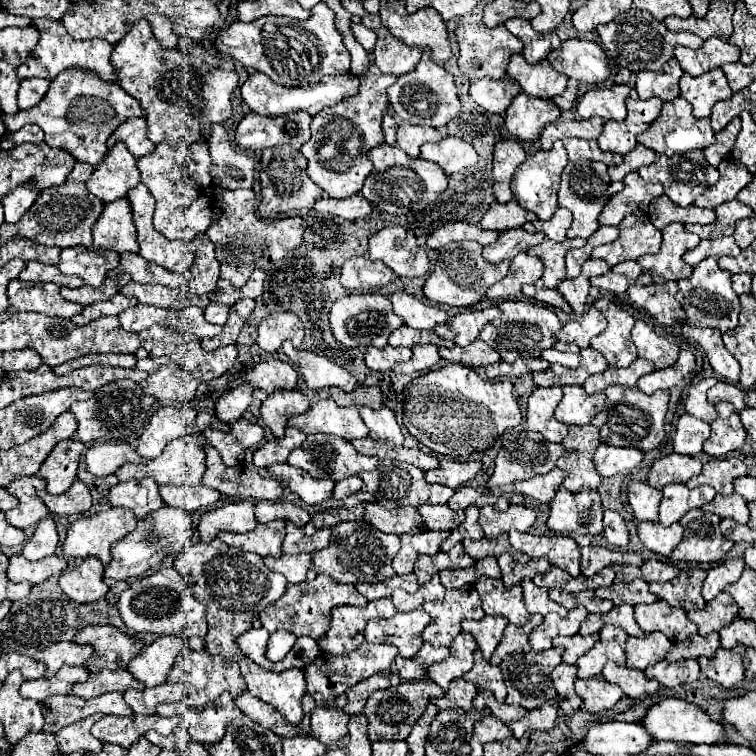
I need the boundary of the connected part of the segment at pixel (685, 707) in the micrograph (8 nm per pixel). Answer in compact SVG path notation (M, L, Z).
M664 698L662 702L654 704L646 718L642 720L646 730L652 734L654 740L666 740L666 742L694 742L694 744L722 744L726 742L724 726L710 718L710 714L704 708L698 708L696 704L690 704L682 698Z

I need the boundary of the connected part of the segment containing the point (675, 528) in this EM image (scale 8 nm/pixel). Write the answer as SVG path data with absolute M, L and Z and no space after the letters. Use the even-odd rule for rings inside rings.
M642 522L638 526L638 538L642 540L644 548L654 554L660 554L662 558L668 558L670 552L680 544L682 530L678 522L668 528L664 528L660 522Z

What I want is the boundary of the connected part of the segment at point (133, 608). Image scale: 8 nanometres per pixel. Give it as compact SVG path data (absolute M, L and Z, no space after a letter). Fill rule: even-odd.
M164 568L152 576L136 580L128 590L122 592L118 610L124 624L134 632L152 632L158 636L176 634L180 638L204 638L208 632L206 606L194 598L192 588L184 582L176 568Z

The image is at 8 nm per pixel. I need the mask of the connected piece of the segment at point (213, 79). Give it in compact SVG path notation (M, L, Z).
M138 20L132 30L114 46L112 54L112 66L118 74L118 84L128 92L132 98L136 98L146 112L146 122L148 122L148 138L154 144L168 142L168 140L180 140L186 146L194 142L206 142L208 140L208 130L212 124L222 124L230 112L232 112L232 90L238 84L238 76L234 70L218 70L214 66L208 66L202 58L198 58L198 42L192 42L192 58L178 48L166 48L158 44L154 38L152 26L148 20Z

